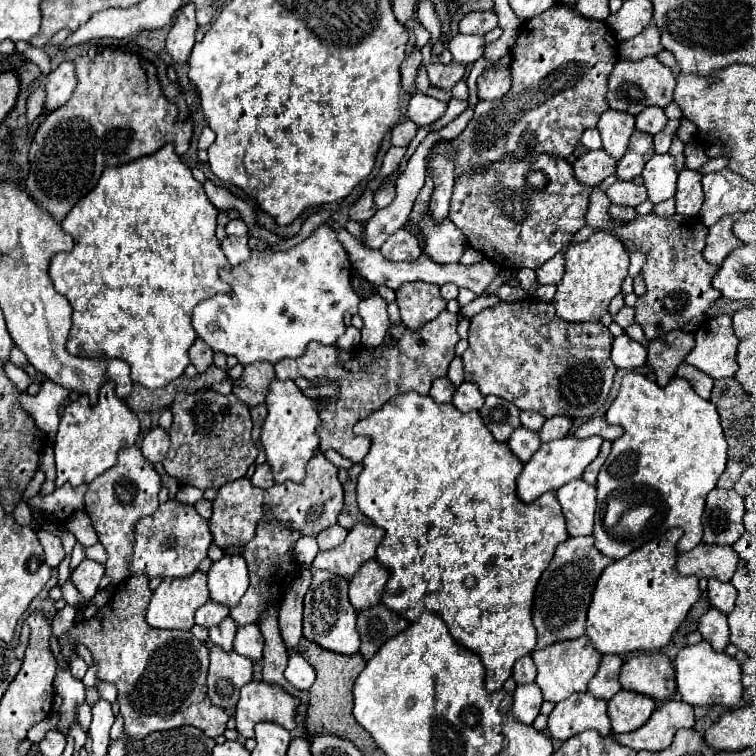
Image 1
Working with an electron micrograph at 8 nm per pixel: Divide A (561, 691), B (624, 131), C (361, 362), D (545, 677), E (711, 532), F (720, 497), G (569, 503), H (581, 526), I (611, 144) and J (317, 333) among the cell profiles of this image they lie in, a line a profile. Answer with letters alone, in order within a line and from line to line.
A D
B I
C
E F
G H
J

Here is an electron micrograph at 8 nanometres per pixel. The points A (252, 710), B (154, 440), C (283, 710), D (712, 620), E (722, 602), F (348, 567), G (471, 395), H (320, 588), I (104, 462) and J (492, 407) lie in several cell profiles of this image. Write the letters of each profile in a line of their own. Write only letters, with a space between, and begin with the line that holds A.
A C
B
D
E
F
G
H
I
J

